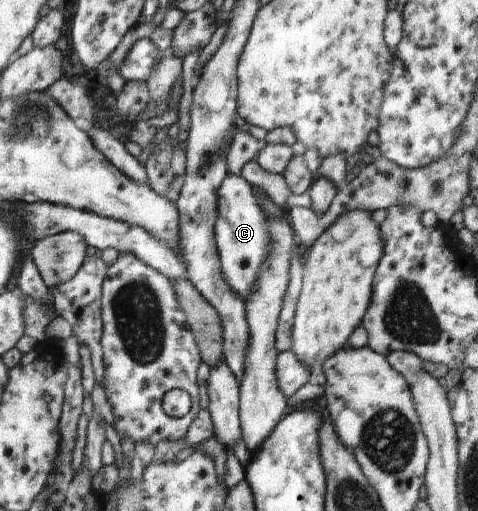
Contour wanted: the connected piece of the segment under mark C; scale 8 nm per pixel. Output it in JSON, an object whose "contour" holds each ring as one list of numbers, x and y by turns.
{"contour":[[228,174,217,191,217,214,214,224,221,272,225,282,246,300,256,281,260,266,270,247,266,215,252,193,252,186,239,175]]}

